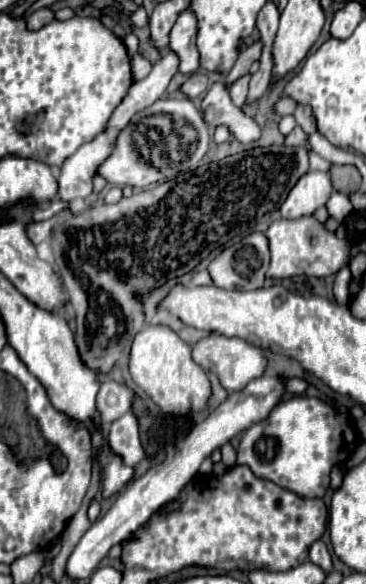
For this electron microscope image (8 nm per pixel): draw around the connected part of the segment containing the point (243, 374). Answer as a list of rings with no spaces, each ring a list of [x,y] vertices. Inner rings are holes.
[[[211,334],[211,336],[197,342],[193,346],[193,360],[199,366],[203,366],[203,370],[207,370],[207,372],[213,364],[213,372],[219,376],[221,386],[229,392],[243,390],[253,378],[259,378],[267,370],[267,358],[263,356],[263,350],[249,346],[241,338],[225,338],[225,336],[219,336],[219,334]]]

